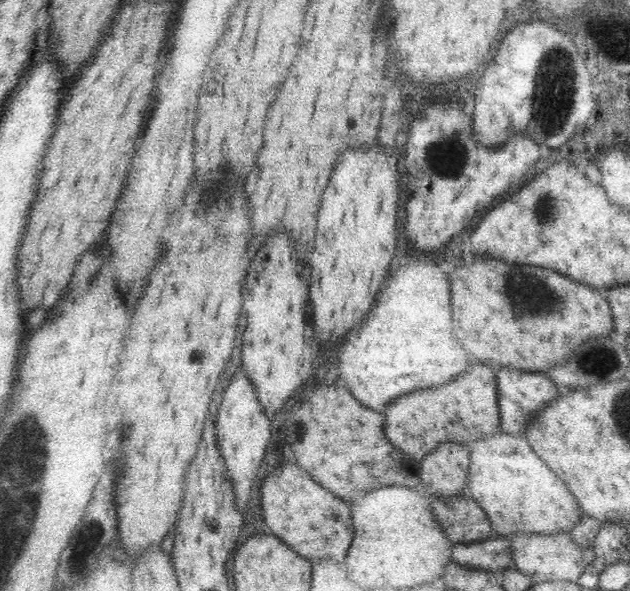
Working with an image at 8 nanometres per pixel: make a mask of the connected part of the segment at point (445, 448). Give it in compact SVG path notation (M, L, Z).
M443 443L421 461L421 483L429 494L448 498L467 494L469 449L457 443Z

